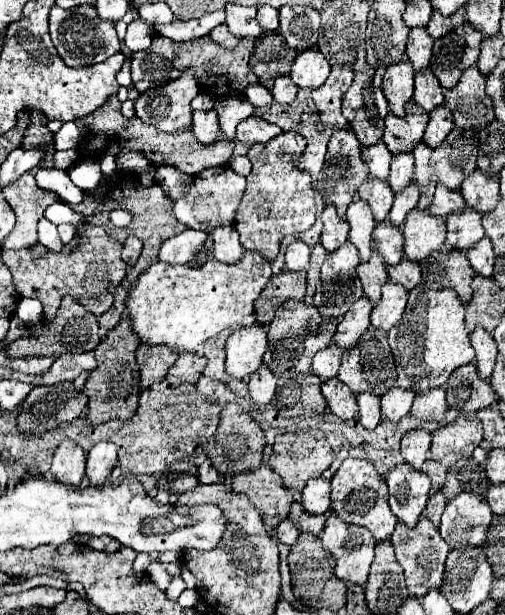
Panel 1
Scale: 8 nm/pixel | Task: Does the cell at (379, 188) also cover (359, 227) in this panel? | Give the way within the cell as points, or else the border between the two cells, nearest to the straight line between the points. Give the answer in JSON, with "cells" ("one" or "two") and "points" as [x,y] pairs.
{"cells":"two","points":[[357,196],[360,196],[362,199],[364,199],[364,201],[367,201],[370,204],[376,222]]}

